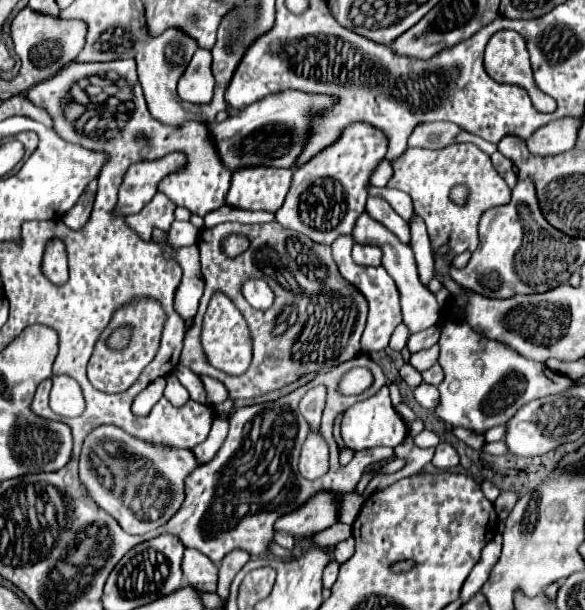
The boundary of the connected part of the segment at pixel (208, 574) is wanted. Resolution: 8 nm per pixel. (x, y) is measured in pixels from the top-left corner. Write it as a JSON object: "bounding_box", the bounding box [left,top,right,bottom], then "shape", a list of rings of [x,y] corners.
{"bounding_box":[183,550,217,592],"shape":[[[185,550],[183,556],[183,576],[185,584],[197,592],[217,590],[217,564],[195,550]]]}

